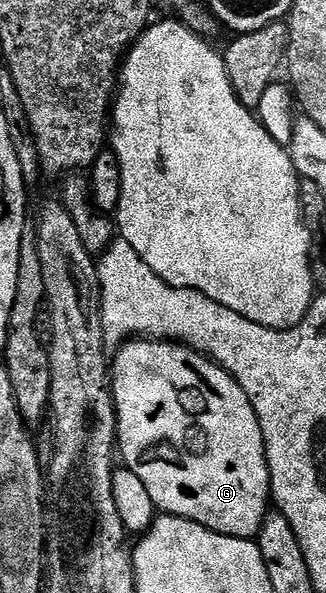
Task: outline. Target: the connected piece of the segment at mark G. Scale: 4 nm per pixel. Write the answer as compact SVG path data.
M133 338L127 344L121 344L115 349L114 359L110 364L110 383L112 385L112 400L116 404L116 439L118 441L118 456L123 467L134 470L142 483L146 485L146 494L156 504L161 513L170 516L181 516L187 520L198 522L210 530L223 536L233 536L239 540L250 540L260 535L260 527L264 517L270 511L272 499L272 483L266 458L266 446L262 438L262 426L258 426L258 414L254 414L254 406L250 406L250 398L246 398L246 390L234 382L234 378L220 365L208 359L207 356L187 348L184 344L174 344L171 340L145 340Z

